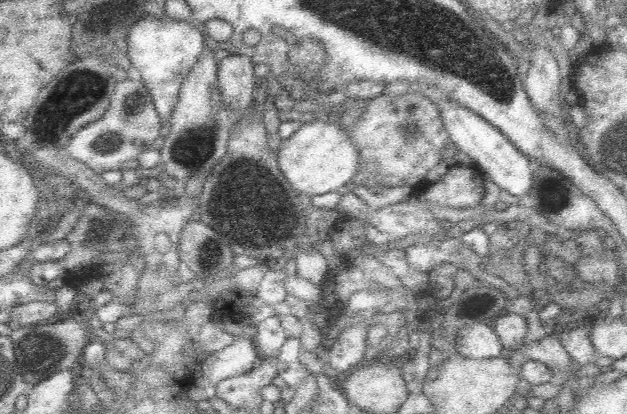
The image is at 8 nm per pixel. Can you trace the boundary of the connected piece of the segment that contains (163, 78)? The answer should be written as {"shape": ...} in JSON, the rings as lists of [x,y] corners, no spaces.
{"shape":[[[147,17],[127,31],[127,57],[131,59],[131,67],[141,73],[141,79],[153,97],[155,109],[163,125],[169,125],[169,117],[179,101],[181,85],[195,69],[195,65],[199,65],[203,51],[205,51],[205,31],[193,27],[191,21],[167,23],[167,19]]]}

